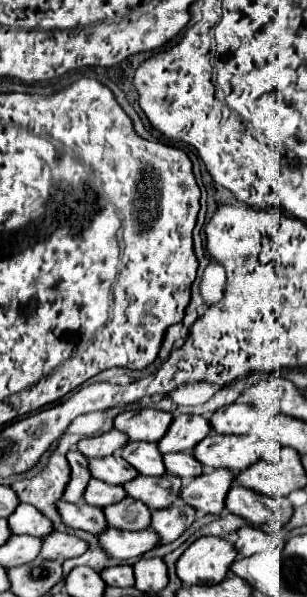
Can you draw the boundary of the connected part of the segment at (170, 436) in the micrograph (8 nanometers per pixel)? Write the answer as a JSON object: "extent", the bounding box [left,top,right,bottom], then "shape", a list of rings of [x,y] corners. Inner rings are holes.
{"extent":[158,415,210,453],"shape":[[[178,415],[168,433],[158,441],[160,453],[192,451],[210,433],[210,423],[200,415]]]}

